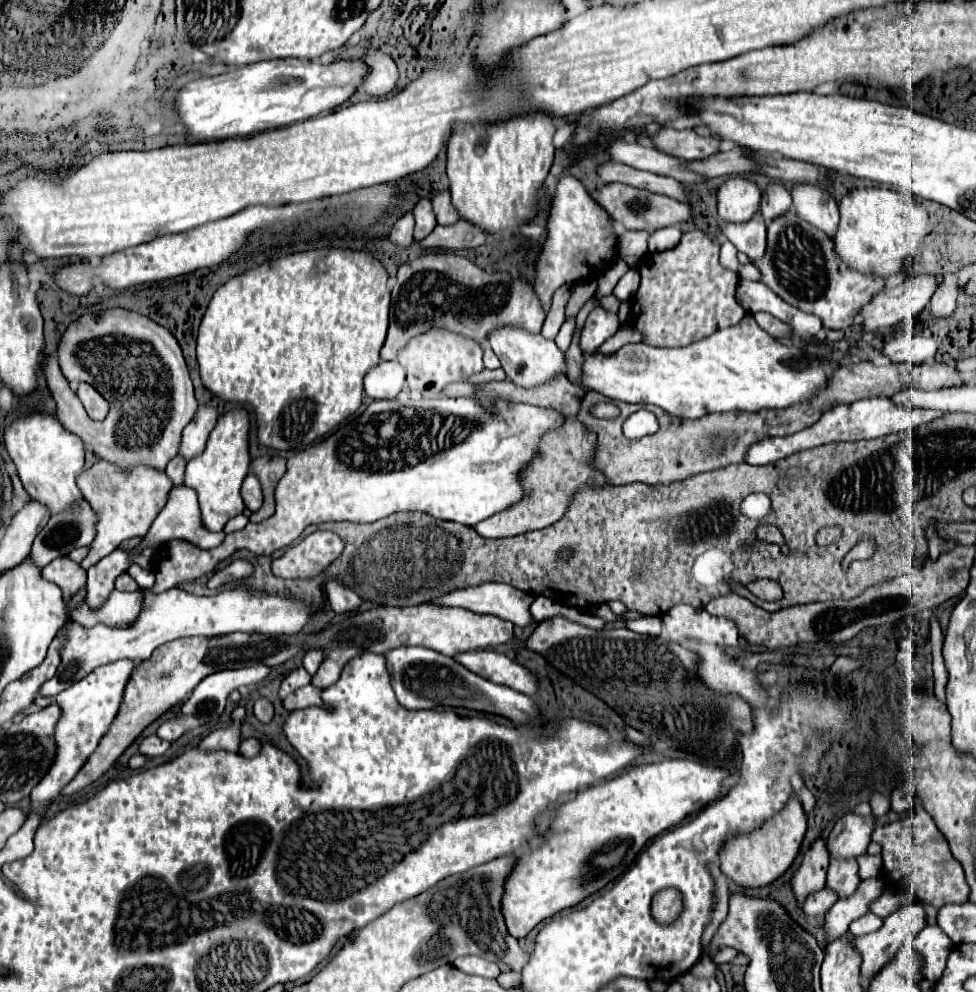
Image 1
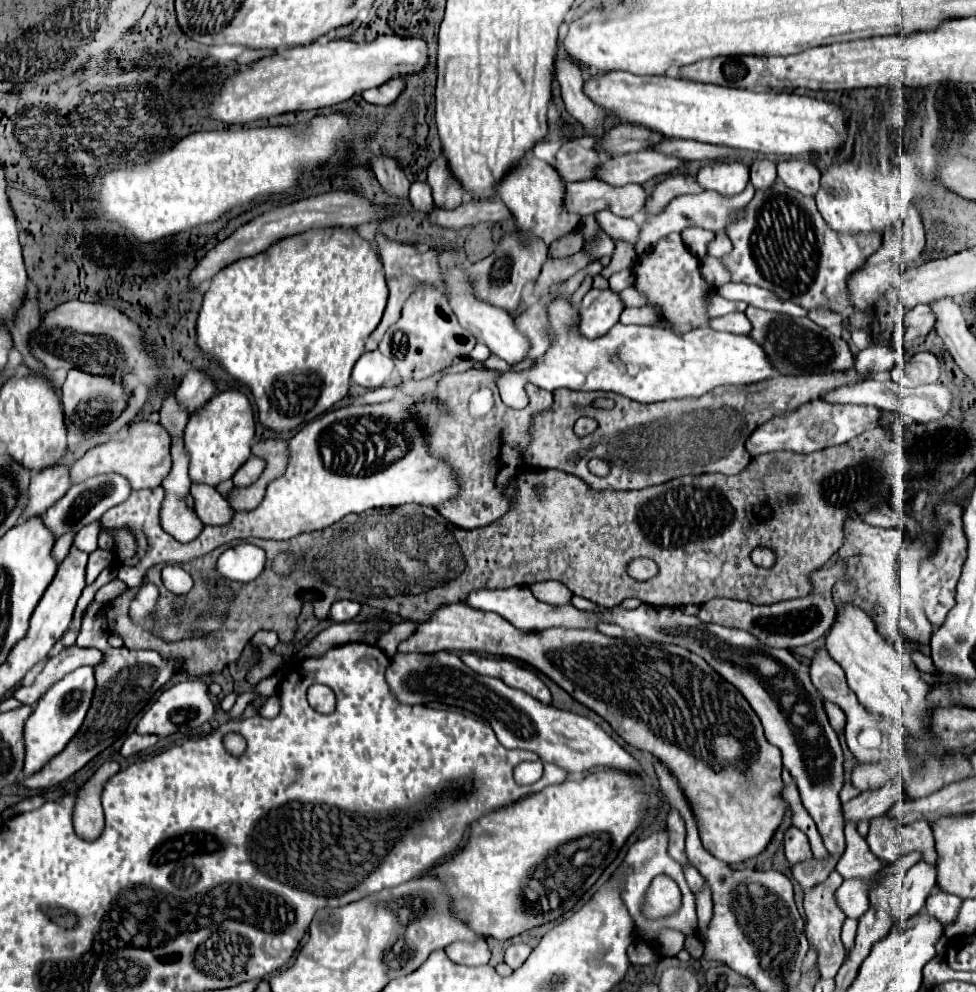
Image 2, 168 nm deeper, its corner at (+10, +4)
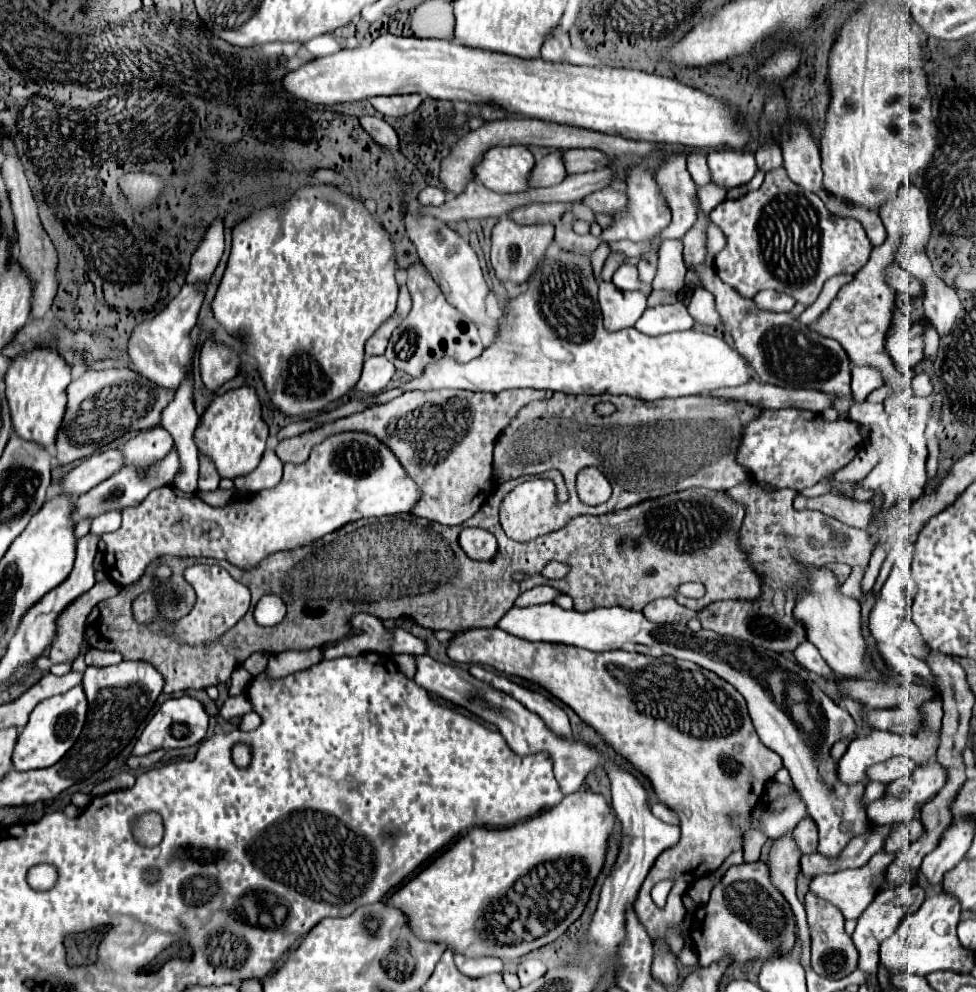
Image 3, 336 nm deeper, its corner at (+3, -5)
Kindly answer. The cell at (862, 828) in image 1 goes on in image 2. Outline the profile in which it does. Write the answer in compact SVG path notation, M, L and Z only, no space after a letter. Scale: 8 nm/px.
M900 780L896 784L886 784L882 790L872 790L872 794L858 794L850 802L842 804L842 818L844 822L862 822L872 820L876 816L882 816L888 812L898 800L904 800L906 794L902 790Z

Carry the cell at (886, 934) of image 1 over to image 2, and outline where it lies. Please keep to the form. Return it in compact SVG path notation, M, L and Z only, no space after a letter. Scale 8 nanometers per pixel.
M926 862L914 864L904 878L898 904L890 910L892 920L898 924L902 920L910 920L914 914L920 914L934 886L936 886L936 868L928 866Z

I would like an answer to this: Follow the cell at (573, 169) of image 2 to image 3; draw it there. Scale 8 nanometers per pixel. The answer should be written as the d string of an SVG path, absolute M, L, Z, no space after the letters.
M557 151L557 153L545 155L541 161L535 163L527 179L527 185L529 187L549 187L549 185L561 183L565 177L567 177L567 171L561 163L561 151Z

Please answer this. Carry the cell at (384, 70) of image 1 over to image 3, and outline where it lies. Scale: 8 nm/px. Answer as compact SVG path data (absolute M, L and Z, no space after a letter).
M391 95L391 97L371 97L369 101L381 115L403 117L413 113L421 105L423 97L421 95Z

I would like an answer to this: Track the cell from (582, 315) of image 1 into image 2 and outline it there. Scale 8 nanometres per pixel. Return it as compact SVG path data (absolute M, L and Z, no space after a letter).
M615 241L615 250L608 266L604 267L601 275L606 279L616 272L633 266L636 254L632 246L626 242Z

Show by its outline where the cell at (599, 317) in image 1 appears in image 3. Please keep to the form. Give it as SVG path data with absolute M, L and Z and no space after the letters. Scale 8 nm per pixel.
M613 283L599 285L599 303L603 323L609 331L633 327L647 309L647 295L643 291L619 291Z

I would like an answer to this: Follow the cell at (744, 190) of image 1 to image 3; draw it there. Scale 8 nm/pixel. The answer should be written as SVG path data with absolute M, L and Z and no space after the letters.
M717 149L709 153L709 169L713 173L713 181L721 187L737 187L741 183L751 181L757 171L755 153L749 149Z

